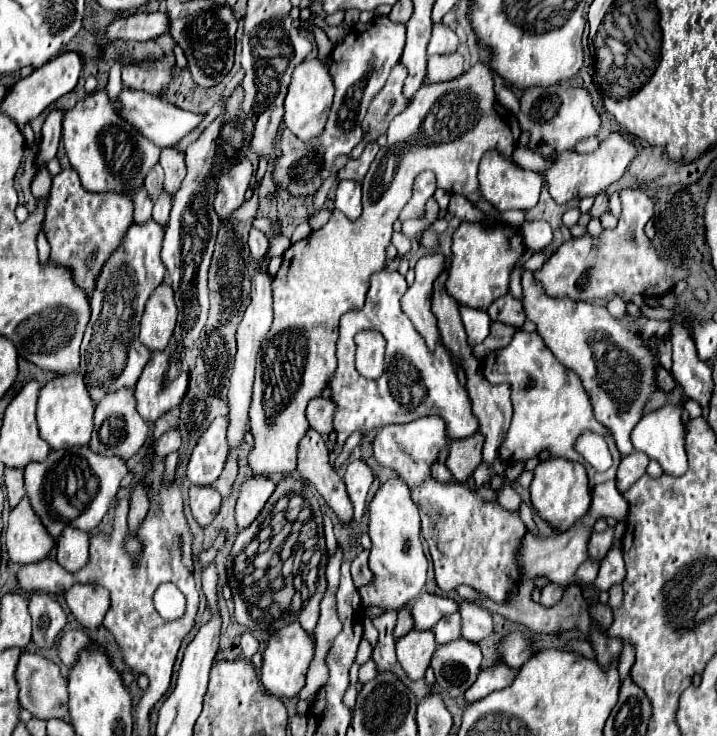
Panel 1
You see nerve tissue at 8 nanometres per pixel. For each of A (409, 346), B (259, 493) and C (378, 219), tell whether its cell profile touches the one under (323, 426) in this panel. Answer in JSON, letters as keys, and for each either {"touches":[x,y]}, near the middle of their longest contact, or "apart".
{"A":{"touches":[334,413]},"B":"apart","C":{"touches":[306,408]}}

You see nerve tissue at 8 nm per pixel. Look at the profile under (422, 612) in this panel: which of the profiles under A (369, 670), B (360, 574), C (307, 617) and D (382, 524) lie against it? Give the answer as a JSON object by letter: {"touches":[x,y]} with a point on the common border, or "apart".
{"A":"apart","B":"apart","C":"apart","D":{"touches":[417,597]}}

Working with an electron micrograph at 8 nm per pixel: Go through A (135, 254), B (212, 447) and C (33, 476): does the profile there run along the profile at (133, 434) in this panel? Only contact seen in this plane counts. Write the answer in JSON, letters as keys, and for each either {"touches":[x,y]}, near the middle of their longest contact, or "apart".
{"A":{"touches":[115,391]},"B":"apart","C":{"touches":[105,455]}}

